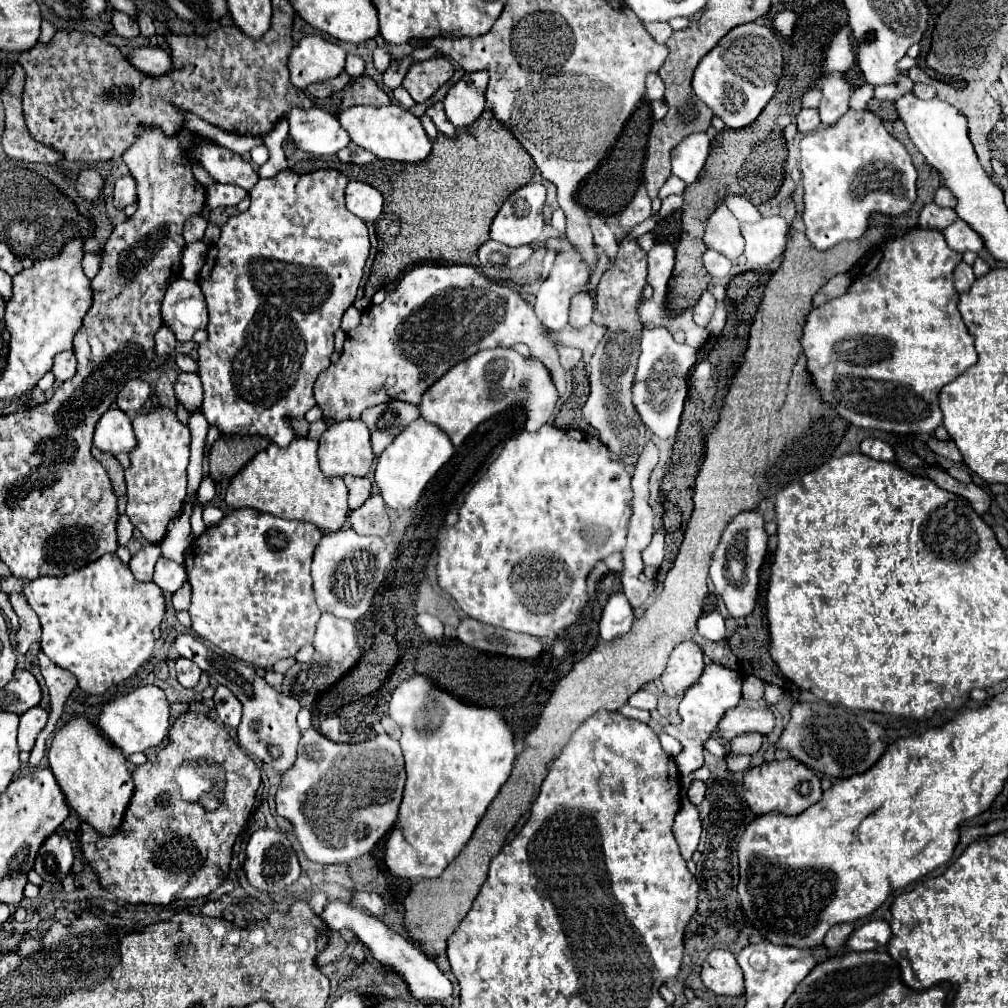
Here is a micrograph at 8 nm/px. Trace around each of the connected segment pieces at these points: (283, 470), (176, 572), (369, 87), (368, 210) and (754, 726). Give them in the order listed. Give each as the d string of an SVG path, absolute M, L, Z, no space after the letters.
M295 438L287 448L269 444L231 480L225 494L227 506L255 508L277 518L311 522L329 534L341 530L349 514L347 486L343 478L327 478L319 470L317 448L319 444L311 438Z
M159 558L159 562L155 564L155 576L153 576L153 582L163 590L163 592L177 592L183 582L187 580L187 572L183 566L179 566L177 562L173 560L167 560L167 558Z
M363 74L361 78L355 78L353 84L349 84L345 90L343 90L343 100L339 104L339 110L347 110L355 104L369 104L369 106L383 106L383 104L389 104L391 98L387 96L385 98L385 92L379 88L379 84Z
M349 182L345 190L345 200L347 200L347 210L353 212L363 222L373 222L381 214L383 196L365 182Z
M741 700L735 710L729 710L719 722L717 730L725 740L733 740L739 734L759 732L769 734L775 726L775 716L765 700Z

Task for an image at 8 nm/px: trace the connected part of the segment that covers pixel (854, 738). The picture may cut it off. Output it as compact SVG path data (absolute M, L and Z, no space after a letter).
M799 702L791 708L791 720L785 726L777 746L789 750L793 758L811 770L833 778L849 778L869 770L881 758L887 746L887 736L879 724L871 722L863 714L839 706Z

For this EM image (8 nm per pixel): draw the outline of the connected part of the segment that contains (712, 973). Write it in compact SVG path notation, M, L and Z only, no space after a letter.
M713 950L703 962L701 980L707 990L717 996L743 996L743 972L735 960L735 956L727 950Z

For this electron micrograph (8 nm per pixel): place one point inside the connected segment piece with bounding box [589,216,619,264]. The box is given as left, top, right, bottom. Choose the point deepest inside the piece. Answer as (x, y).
(604, 237)

